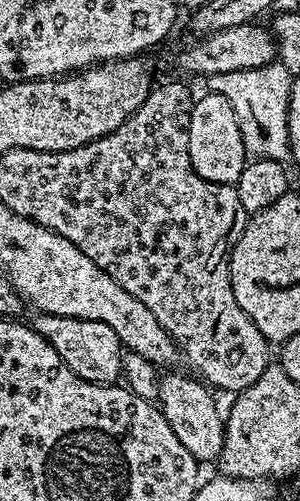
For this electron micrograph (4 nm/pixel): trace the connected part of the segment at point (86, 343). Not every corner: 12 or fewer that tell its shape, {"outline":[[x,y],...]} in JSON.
{"outline":[[32,315],[35,332],[88,382],[123,374],[123,347],[107,324]]}

